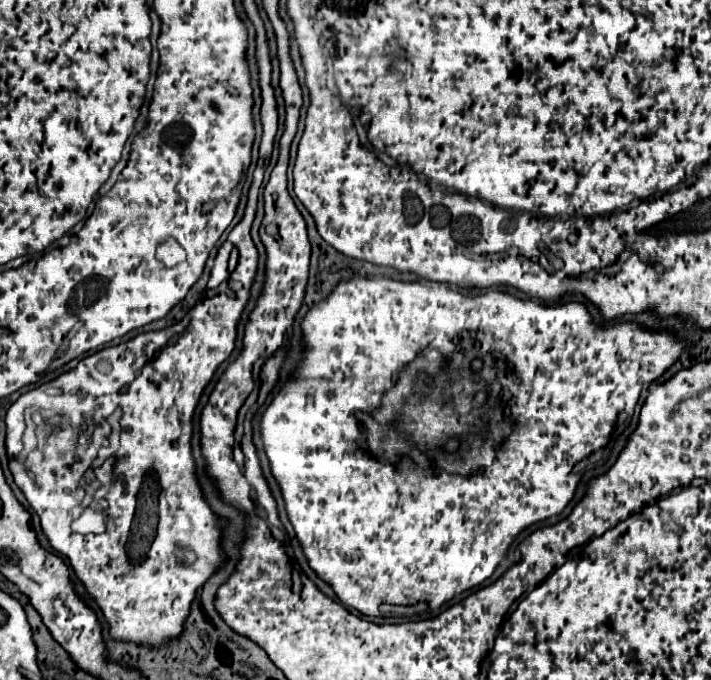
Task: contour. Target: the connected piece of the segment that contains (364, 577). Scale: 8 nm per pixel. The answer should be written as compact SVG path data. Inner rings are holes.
M352 278L348 282L338 284L338 288L334 288L334 292L326 300L322 300L322 304L316 304L306 314L306 318L302 320L302 332L304 332L304 340L306 340L304 364L302 364L298 376L294 380L290 380L278 392L278 396L272 400L272 404L262 414L260 434L262 434L262 440L264 440L266 454L270 458L272 474L274 474L274 478L278 480L278 484L282 488L290 522L292 522L292 526L296 530L298 540L302 542L302 548L304 548L304 554L308 558L308 564L316 570L316 574L322 580L326 580L334 588L334 592L342 600L342 604L352 606L352 608L356 608L356 610L360 610L362 614L368 614L368 616L378 616L378 606L382 602L388 602L388 604L416 604L420 600L426 600L430 604L430 608L438 608L444 602L448 602L450 598L454 598L456 594L462 594L464 590L470 590L470 588L482 584L486 578L490 578L492 572L494 572L494 568L498 566L498 562L506 554L510 542L514 540L514 536L520 530L524 530L526 526L530 526L534 522L540 522L540 520L546 520L546 518L550 518L554 514L560 514L564 510L564 506L572 500L576 484L580 480L580 476L572 476L574 464L605 446L609 445L611 450L618 436L616 434L614 436L614 433L611 435L614 431L618 414L625 412L631 418L644 382L648 384L648 382L656 380L672 362L678 360L680 350L684 348L684 342L672 338L668 332L656 332L656 334L652 334L652 332L648 332L646 328L642 328L642 326L638 326L634 322L632 324L630 322L616 322L612 326L598 328L598 326L592 324L592 320L590 320L588 310L586 310L584 304L562 304L560 308L548 308L548 306L538 304L534 300L522 300L522 298L516 298L512 294L498 292L498 290L488 290L484 294L478 292L478 294L466 296L466 294L460 294L460 292L452 290L448 284L426 282L426 280L420 280L420 282L398 282L398 280L390 280L390 278ZM448 352L455 352L453 353L454 359L450 364L450 373L453 378L460 376L460 371L470 369L469 363L472 356L479 356L483 359L484 366L480 373L475 374L475 378L476 383L485 381L488 388L491 388L491 396L488 403L489 411L486 412L488 423L485 425L484 447L481 447L483 444L481 435L469 430L466 436L463 437L464 446L469 447L466 447L466 451L463 449L463 454L460 454L460 462L456 454L441 452L440 447L437 447L433 451L436 458L435 468L434 466L427 466L428 464L425 465L428 468L422 468L420 464L416 464L408 456L402 456L396 462L397 453L408 453L411 454L413 459L420 459L418 445L409 435L395 429L395 415L392 415L395 407L402 407L403 400L411 397L411 383L416 382L416 388L414 388L416 398L412 398L408 402L408 406L398 412L398 420L400 420L402 428L406 432L410 432L420 442L420 448L424 452L428 452L428 448L432 448L436 444L444 444L446 450L452 452L452 450L456 450L460 446L460 442L456 440L456 436L460 436L460 434L466 432L466 424L476 424L476 426L482 424L480 422L480 418L482 418L482 406L488 400L486 388L484 386L474 386L472 378L468 374L464 374L460 380L448 384L448 378L450 378L448 370L446 368L438 370L443 356L446 358ZM501 386L502 396L500 398L502 398L502 404L506 404L506 408L500 408L500 412L508 412L508 417L503 416L498 410L492 410L495 409L495 398L499 396ZM422 388L430 390L430 398L428 400L420 400ZM442 400L448 400L448 402L454 400L454 410L442 408Z

